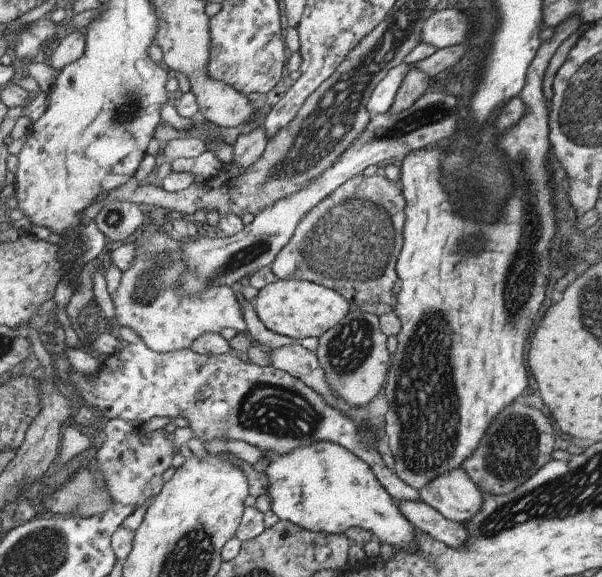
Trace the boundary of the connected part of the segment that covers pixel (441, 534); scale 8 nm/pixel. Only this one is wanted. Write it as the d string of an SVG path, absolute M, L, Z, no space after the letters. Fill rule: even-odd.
M399 502L401 514L415 526L415 529L429 534L437 542L443 542L449 548L463 548L467 542L467 528L463 523L452 522L444 518L435 508L421 502Z

